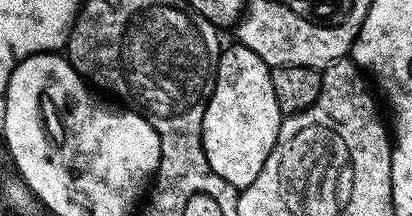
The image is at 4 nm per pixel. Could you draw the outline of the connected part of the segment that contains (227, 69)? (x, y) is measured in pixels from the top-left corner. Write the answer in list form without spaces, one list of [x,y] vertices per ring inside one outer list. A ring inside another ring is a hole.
[[[232,46],[221,52],[215,89],[205,107],[209,121],[201,122],[201,148],[216,175],[243,189],[259,177],[259,169],[263,169],[263,161],[279,137],[283,116],[279,101],[275,101],[275,89],[271,89],[271,69],[251,49]]]

